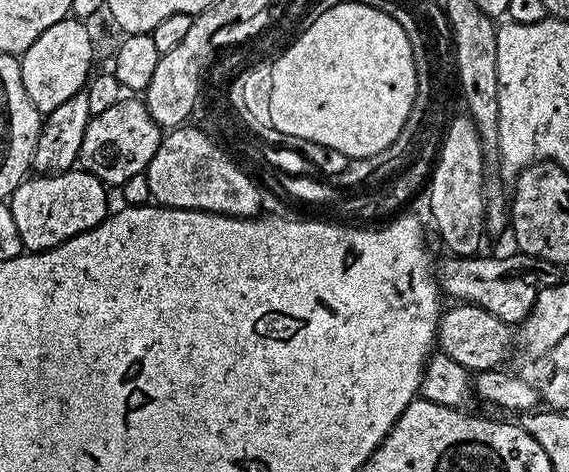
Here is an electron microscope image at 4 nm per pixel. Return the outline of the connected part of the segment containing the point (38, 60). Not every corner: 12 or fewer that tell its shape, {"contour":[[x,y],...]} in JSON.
{"contour":[[72,16],[20,55],[42,115],[86,89],[93,38]]}

